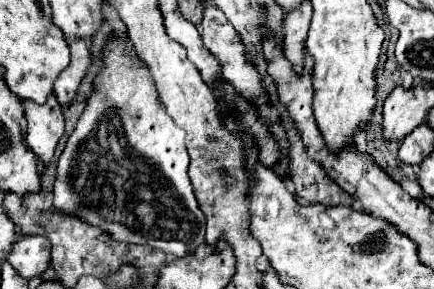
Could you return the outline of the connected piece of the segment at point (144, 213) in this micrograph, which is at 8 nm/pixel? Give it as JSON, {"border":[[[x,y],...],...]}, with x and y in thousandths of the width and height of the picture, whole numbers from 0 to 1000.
{"border":[[[276,121],[240,176],[244,225],[217,280],[221,308],[207,329],[198,377],[180,412],[180,433],[161,467],[152,516],[134,557],[124,716],[249,799],[267,834],[346,848],[387,875],[392,889],[424,889],[470,841],[475,792],[470,737],[456,723],[456,696],[442,668],[442,633],[433,619],[438,550],[424,502],[429,460],[406,439],[401,419],[382,398],[378,363],[364,349],[355,280],[336,225],[309,204],[295,176],[295,135]]]}

